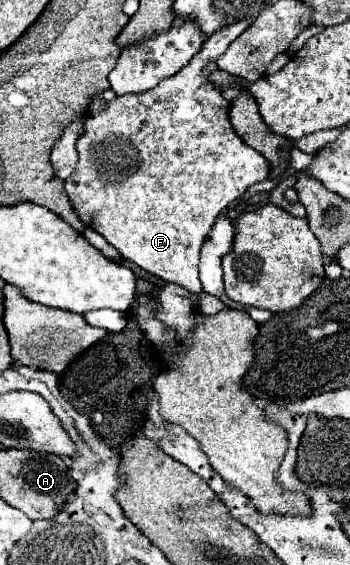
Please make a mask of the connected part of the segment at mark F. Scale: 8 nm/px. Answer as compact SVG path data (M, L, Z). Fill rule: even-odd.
M246 18L224 26L204 42L202 50L180 70L180 74L174 74L174 78L166 78L154 90L142 94L118 96L108 102L102 112L88 116L84 122L84 134L76 142L80 154L78 168L66 180L70 204L88 228L102 234L126 260L170 284L190 290L192 294L202 292L198 278L200 246L218 214L228 208L230 202L238 200L252 184L268 180L272 170L270 162L258 150L246 146L246 142L234 132L228 122L230 102L224 100L218 88L206 82L210 70L216 70L214 60L226 52L228 44L252 22L254 18Z

